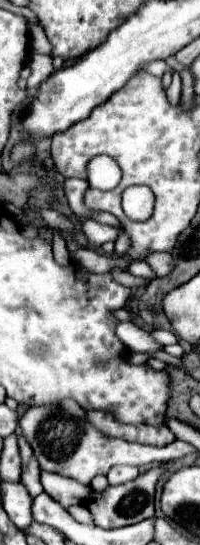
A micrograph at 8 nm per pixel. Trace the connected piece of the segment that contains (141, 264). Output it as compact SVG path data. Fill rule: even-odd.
M133 261L133 264L130 264L127 270L129 270L133 276L147 276L147 278L155 278L153 270L151 270L150 266L144 261Z

